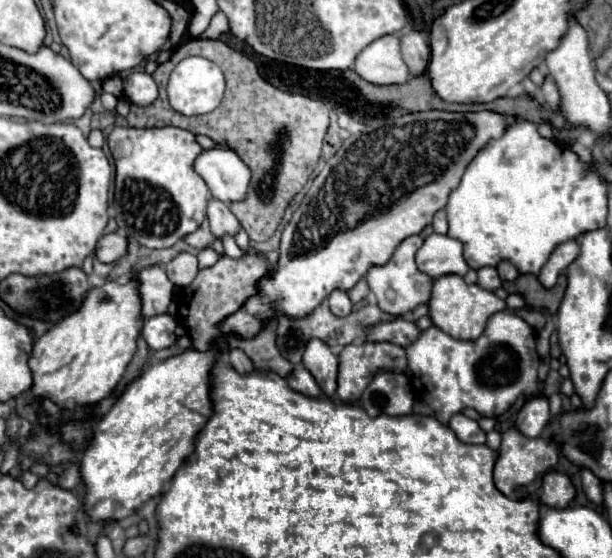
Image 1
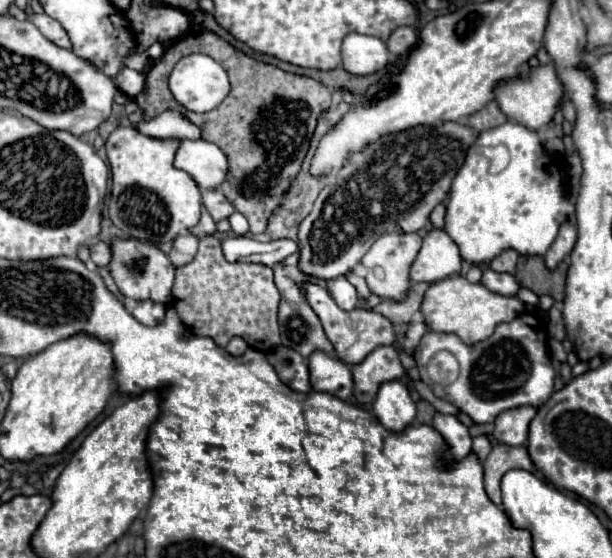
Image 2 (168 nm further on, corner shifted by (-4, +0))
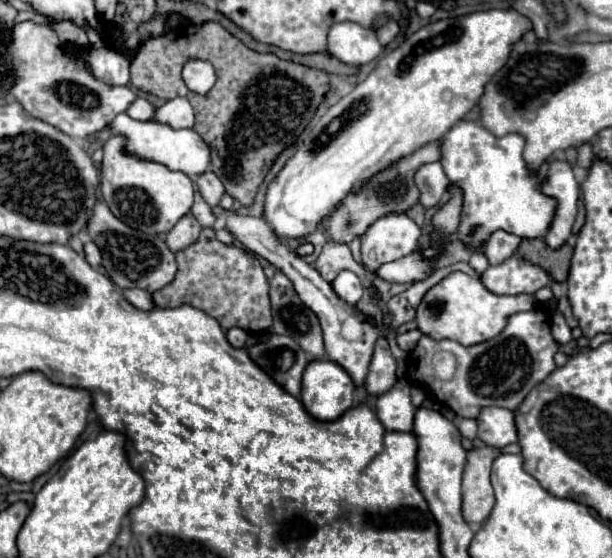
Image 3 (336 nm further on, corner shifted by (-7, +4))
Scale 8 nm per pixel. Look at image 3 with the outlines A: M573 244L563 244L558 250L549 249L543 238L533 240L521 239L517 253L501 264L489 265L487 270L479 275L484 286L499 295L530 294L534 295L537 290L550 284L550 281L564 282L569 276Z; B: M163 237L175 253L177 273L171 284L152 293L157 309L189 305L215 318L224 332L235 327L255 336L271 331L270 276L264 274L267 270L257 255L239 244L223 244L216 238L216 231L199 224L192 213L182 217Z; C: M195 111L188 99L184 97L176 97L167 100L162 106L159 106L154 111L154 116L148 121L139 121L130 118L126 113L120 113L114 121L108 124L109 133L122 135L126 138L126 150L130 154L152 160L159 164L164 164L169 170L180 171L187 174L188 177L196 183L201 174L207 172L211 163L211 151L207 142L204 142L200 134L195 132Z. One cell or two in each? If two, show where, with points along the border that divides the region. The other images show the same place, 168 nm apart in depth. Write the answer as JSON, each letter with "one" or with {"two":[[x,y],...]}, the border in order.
{"A":{"two":[[516,255],[539,265],[551,280]]},"B":{"two":[[202,226],[196,240],[175,253]]},"C":{"two":[[150,119],[159,123],[165,123],[174,129],[193,128]]}}

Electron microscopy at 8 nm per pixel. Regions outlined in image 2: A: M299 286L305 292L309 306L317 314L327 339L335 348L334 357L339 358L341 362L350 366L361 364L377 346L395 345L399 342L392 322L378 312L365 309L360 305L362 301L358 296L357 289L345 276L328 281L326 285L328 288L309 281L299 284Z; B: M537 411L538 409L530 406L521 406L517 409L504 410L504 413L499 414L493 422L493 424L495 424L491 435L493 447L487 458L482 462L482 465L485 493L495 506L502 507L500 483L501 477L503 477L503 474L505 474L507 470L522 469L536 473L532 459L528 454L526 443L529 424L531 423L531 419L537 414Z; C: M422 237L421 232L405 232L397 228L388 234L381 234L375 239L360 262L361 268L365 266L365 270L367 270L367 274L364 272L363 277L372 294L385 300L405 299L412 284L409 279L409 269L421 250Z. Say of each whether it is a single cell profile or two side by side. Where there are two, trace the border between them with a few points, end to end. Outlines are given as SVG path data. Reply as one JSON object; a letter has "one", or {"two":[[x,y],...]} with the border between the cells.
{"A":{"two":[[328,288],[327,293],[343,309],[351,309],[360,305]]},"B":{"two":[[493,442],[497,441],[508,445],[525,445]]},"C":"one"}

